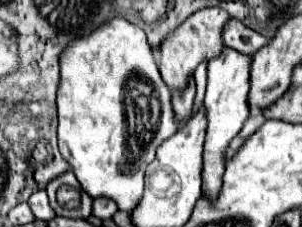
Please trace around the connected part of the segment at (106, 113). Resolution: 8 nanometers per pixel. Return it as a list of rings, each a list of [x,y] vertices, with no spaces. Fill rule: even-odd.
[[[113,17],[101,23],[101,27],[93,29],[89,35],[81,39],[73,39],[65,45],[65,51],[59,55],[59,89],[57,89],[57,111],[59,111],[59,151],[71,165],[75,177],[79,179],[83,191],[91,197],[109,197],[113,199],[121,211],[131,211],[139,205],[143,195],[143,173],[147,165],[155,157],[155,149],[177,131],[173,109],[171,109],[171,91],[165,87],[165,81],[159,75],[153,51],[147,43],[145,31],[123,17]],[[131,73],[137,73],[143,79],[149,79],[157,91],[157,99],[161,103],[161,115],[153,131],[143,131],[137,137],[137,145],[131,145],[131,129],[125,119],[123,107],[123,87]]]

